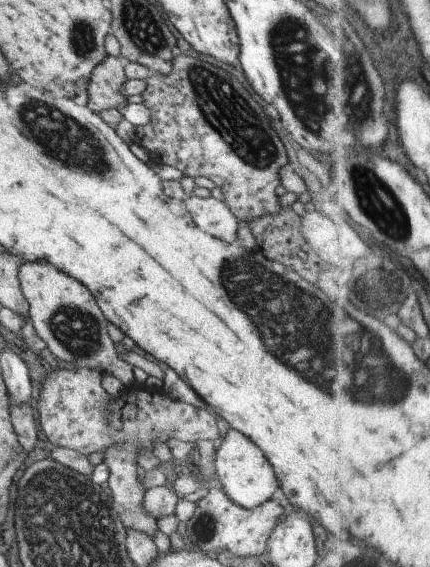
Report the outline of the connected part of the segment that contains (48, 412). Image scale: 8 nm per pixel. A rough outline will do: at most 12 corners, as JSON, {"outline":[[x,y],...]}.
{"outline":[[93,369],[41,381],[52,447],[106,453],[123,527],[159,531],[143,509],[139,451],[214,442],[215,411],[136,381],[111,397]]}

